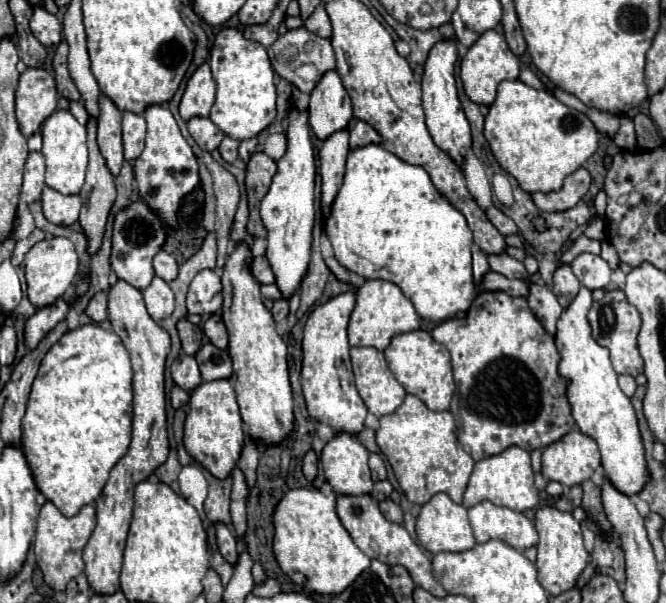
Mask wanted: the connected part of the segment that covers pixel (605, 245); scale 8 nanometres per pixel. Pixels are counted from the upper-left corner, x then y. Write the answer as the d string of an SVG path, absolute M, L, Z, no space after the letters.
M602 241L602 255L600 255L600 257L610 265L612 271L618 271L618 269L620 269L618 253L616 253L616 249L612 249L612 245L610 245L608 241Z

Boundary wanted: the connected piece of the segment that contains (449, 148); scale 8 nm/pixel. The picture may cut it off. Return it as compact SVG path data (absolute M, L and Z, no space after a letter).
M444 39L436 43L426 59L424 65L424 77L422 77L422 107L426 113L426 125L434 139L434 143L452 157L452 161L462 167L464 165L464 149L472 147L472 135L470 125L464 115L464 109L458 101L456 93L456 81L454 81L454 63L458 59L458 49L454 39Z

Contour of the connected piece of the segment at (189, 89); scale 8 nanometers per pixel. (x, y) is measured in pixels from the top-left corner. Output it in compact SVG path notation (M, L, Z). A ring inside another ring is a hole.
M204 63L190 77L180 101L180 117L190 121L192 117L208 117L216 97L216 81L210 75L210 67Z

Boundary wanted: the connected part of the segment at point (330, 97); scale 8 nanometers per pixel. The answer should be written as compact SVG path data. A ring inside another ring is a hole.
M328 71L320 77L310 93L308 121L312 133L324 141L338 129L346 129L352 117L350 97L336 71Z

